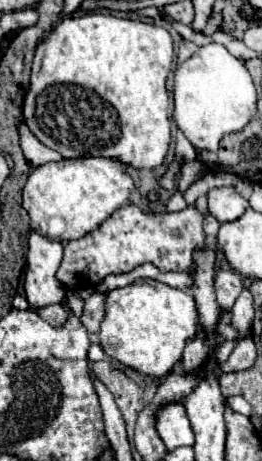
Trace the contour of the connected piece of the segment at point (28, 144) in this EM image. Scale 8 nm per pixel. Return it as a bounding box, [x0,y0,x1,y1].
[19,123,61,167]

